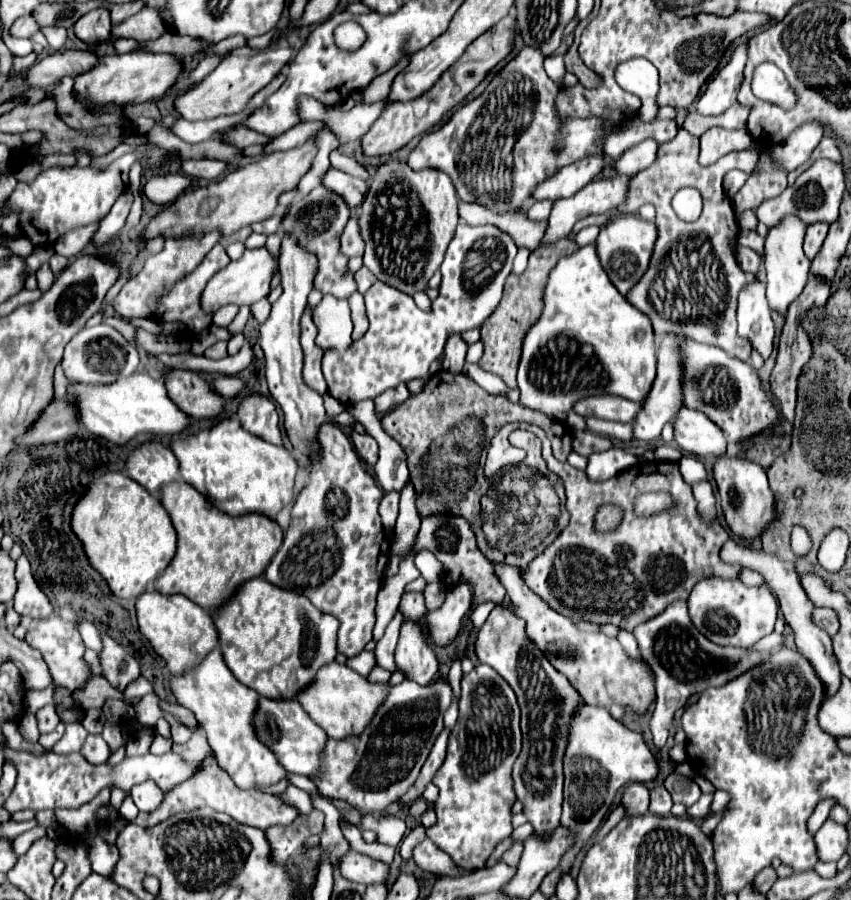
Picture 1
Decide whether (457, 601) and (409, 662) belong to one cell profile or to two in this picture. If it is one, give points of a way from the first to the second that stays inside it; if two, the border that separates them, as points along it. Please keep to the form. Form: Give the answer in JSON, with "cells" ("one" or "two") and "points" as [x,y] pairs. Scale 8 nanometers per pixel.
{"cells":"two","points":[[424,619],[427,621],[430,642],[432,642],[432,644],[435,647]]}

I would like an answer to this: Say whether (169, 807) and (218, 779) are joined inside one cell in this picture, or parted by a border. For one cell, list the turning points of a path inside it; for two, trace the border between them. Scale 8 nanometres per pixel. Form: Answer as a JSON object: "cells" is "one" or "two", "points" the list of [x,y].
{"cells":"one","points":[[177,792]]}

